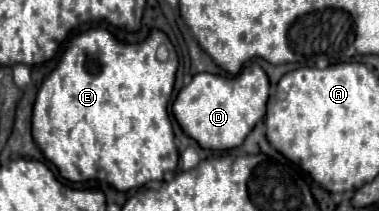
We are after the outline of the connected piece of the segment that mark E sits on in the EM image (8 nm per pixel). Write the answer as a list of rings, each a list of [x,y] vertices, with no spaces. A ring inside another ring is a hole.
[[[90,28],[86,32],[80,32],[76,34],[62,58],[58,60],[54,72],[48,74],[48,78],[42,82],[38,94],[36,94],[36,102],[34,102],[34,110],[32,110],[32,136],[34,136],[34,142],[38,144],[38,148],[42,150],[44,158],[50,160],[58,170],[60,170],[60,176],[70,180],[70,182],[86,182],[86,180],[102,180],[102,182],[108,182],[110,186],[114,186],[116,190],[120,192],[126,192],[130,188],[138,188],[138,186],[144,186],[148,184],[150,180],[164,180],[164,174],[168,172],[174,172],[176,170],[176,164],[178,164],[178,150],[174,146],[174,134],[172,134],[172,124],[170,124],[170,118],[168,118],[168,100],[170,100],[170,94],[172,94],[172,86],[174,86],[174,74],[176,74],[176,68],[178,68],[178,58],[176,58],[176,52],[174,52],[174,46],[170,44],[168,36],[160,30],[150,30],[148,38],[140,44],[128,44],[128,42],[120,42],[112,32],[104,30],[104,28]],[[160,42],[164,42],[170,50],[170,56],[166,62],[160,62],[156,58],[156,48],[160,46]]]

